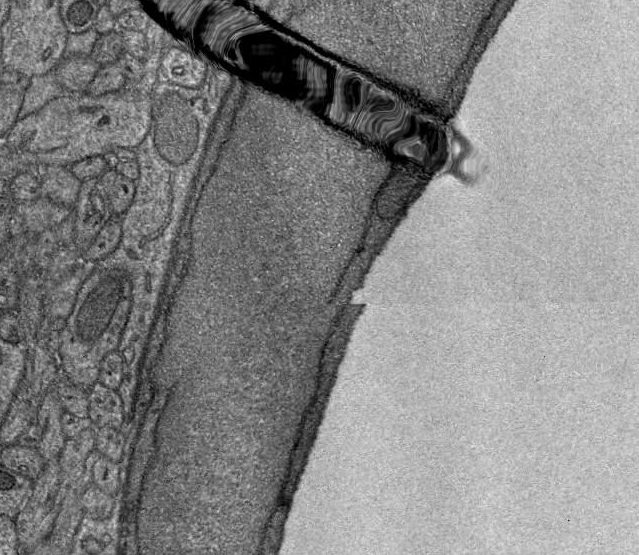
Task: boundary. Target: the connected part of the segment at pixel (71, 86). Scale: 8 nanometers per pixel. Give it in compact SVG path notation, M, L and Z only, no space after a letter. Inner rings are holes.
M90 56L66 57L55 69L56 79L66 92L85 92L101 67Z

